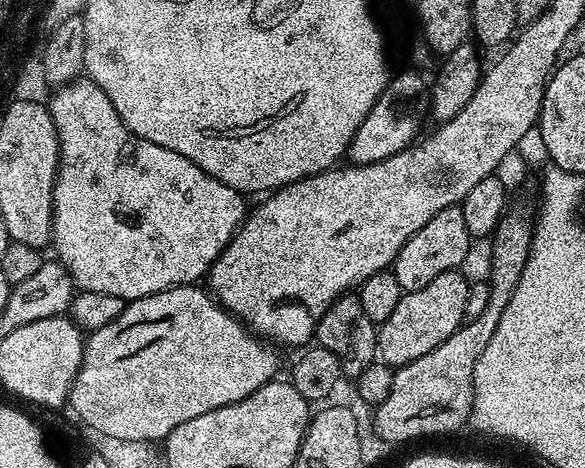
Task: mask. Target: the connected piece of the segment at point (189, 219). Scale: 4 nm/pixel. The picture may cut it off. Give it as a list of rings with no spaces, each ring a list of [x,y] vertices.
[[[76,79],[70,85],[60,88],[49,100],[53,127],[59,132],[59,170],[55,176],[53,187],[53,227],[51,228],[51,245],[55,249],[54,256],[69,271],[75,281],[76,290],[85,293],[100,293],[101,295],[117,295],[124,303],[136,301],[149,295],[157,295],[166,289],[178,285],[193,285],[200,279],[206,278],[211,272],[211,265],[219,256],[226,245],[231,242],[235,232],[243,224],[243,218],[249,212],[244,194],[233,187],[213,179],[197,163],[185,159],[185,155],[177,155],[177,151],[161,147],[157,143],[149,143],[137,135],[133,135],[123,126],[121,115],[117,115],[117,107],[109,103],[109,95],[97,87],[90,79]]]

